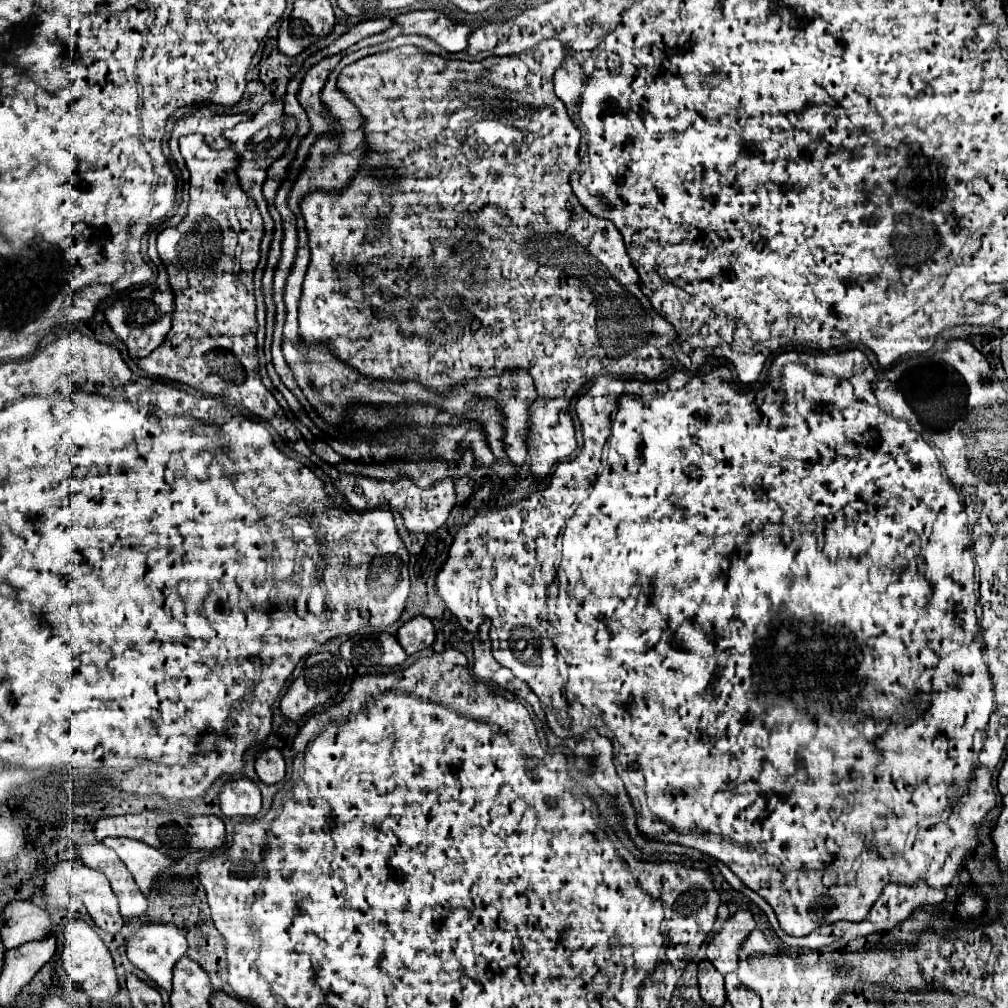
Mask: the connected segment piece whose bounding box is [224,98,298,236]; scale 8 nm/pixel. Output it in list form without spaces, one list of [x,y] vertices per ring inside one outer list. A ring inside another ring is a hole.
[[[278,98],[278,100],[272,100],[268,104],[264,104],[254,118],[250,120],[244,120],[240,122],[236,128],[232,130],[226,130],[224,136],[230,140],[232,148],[242,156],[242,164],[238,168],[238,178],[240,178],[240,186],[242,190],[246,190],[252,198],[256,198],[256,204],[258,204],[258,210],[264,218],[264,226],[266,226],[266,234],[264,236],[272,236],[274,234],[274,220],[268,212],[268,204],[264,200],[264,194],[262,194],[262,184],[264,184],[264,178],[266,178],[266,170],[272,162],[276,162],[276,158],[280,158],[290,142],[290,138],[294,136],[298,128],[298,122],[294,118],[288,118],[288,114],[284,114],[284,100]]]

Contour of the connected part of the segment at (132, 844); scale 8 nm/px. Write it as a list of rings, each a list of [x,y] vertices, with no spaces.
[[[110,836],[110,838],[104,838],[102,842],[120,856],[120,860],[126,864],[126,868],[130,870],[136,884],[146,896],[150,894],[150,886],[154,884],[154,880],[162,876],[162,868],[172,864],[172,860],[166,854],[134,838]]]

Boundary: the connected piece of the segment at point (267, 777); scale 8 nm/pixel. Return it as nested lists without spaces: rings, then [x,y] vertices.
[[[264,748],[256,754],[254,768],[264,784],[276,784],[284,778],[284,758],[278,748]]]

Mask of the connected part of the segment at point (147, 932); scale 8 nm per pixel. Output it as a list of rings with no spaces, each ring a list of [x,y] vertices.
[[[146,922],[142,924],[128,940],[126,940],[126,956],[128,960],[146,972],[152,980],[156,980],[164,990],[170,992],[172,988],[172,968],[180,956],[186,954],[186,938],[174,924],[158,924],[158,922]]]

